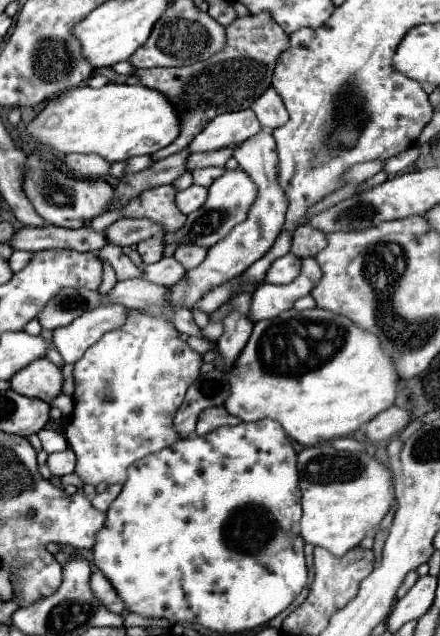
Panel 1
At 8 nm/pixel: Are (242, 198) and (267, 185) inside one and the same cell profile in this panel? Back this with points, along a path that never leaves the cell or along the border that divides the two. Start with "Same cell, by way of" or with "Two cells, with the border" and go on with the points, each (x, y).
Two cells, with the border (208, 249), (217, 245), (227, 234), (230, 234), (230, 231), (236, 225), (246, 220), (248, 211), (256, 200), (256, 184), (245, 171), (239, 168)

